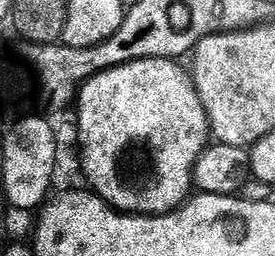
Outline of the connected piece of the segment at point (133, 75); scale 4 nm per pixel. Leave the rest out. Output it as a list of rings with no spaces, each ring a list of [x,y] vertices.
[[[169,58],[137,59],[133,60],[133,64],[121,64],[117,68],[109,68],[100,74],[94,74],[79,89],[77,99],[80,128],[79,149],[82,155],[82,168],[86,185],[100,198],[104,198],[111,205],[111,209],[118,210],[120,214],[137,214],[140,216],[169,214],[188,201],[189,195],[192,193],[195,164],[209,145],[209,125],[205,108],[202,106],[201,97],[198,96],[193,78],[184,67],[182,70],[178,65],[180,65],[178,61]]]

